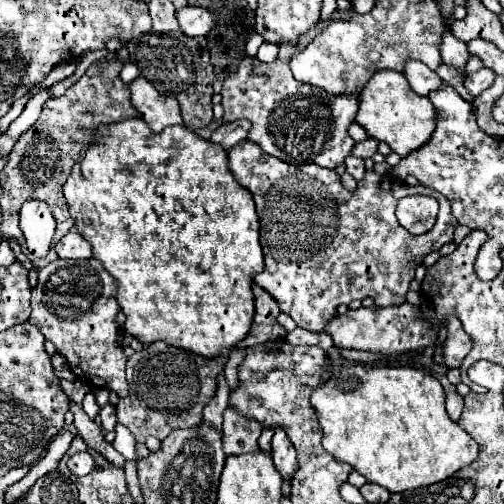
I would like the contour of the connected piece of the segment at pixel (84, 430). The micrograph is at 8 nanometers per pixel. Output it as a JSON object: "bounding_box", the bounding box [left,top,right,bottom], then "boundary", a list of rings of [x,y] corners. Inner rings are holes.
{"bounding_box":[70,400,124,466],"boundary":[[[70,400],[70,412],[74,414],[74,426],[76,426],[76,430],[78,430],[78,436],[84,438],[84,442],[86,442],[90,448],[94,448],[96,452],[100,452],[106,460],[114,462],[114,466],[124,466],[124,456],[122,456],[120,452],[116,452],[114,446],[104,440],[102,430],[98,428],[98,424],[96,424],[94,420],[90,420],[90,418],[86,416],[86,412],[82,410],[82,406],[78,406],[78,404],[74,404],[74,402]]]}

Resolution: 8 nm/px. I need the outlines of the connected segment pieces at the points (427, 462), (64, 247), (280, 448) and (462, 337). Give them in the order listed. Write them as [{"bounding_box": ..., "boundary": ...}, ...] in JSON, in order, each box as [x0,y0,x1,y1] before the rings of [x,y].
[{"bounding_box":[310,364,478,492],"boundary":[[[354,364],[334,372],[328,382],[322,382],[318,388],[314,388],[310,404],[322,428],[324,450],[340,462],[350,464],[368,482],[390,492],[404,492],[442,482],[462,466],[474,462],[474,456],[478,454],[478,444],[472,440],[472,436],[448,418],[442,384],[422,368]]]},{"bounding_box":[56,232,92,260],"boundary":[[[68,232],[66,236],[62,236],[56,244],[56,252],[58,252],[60,258],[72,258],[72,260],[92,256],[90,244],[78,232]]]},{"bounding_box":[272,428,298,482],"boundary":[[[282,428],[274,430],[272,460],[274,460],[276,470],[282,474],[282,478],[290,482],[294,472],[298,470],[298,460],[296,460],[296,450],[290,446],[290,440],[286,438],[286,432]]]},{"bounding_box":[444,316,472,368],"boundary":[[[448,316],[448,338],[444,342],[444,364],[448,368],[460,368],[462,360],[472,350],[472,340],[462,330],[456,316]]]}]

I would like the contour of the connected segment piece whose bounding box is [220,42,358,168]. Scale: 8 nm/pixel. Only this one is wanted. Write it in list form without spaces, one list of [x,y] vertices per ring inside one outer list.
[[[280,42],[280,52],[278,58],[270,64],[260,62],[258,58],[246,56],[238,70],[234,74],[230,74],[224,80],[222,86],[222,106],[224,106],[224,122],[234,122],[238,118],[246,118],[252,122],[252,130],[248,134],[248,140],[256,142],[266,154],[280,158],[282,162],[294,164],[294,166],[302,166],[302,164],[318,164],[324,168],[336,168],[344,162],[344,158],[352,152],[354,140],[348,136],[348,126],[354,122],[356,118],[356,110],[358,110],[358,100],[356,98],[334,98],[328,96],[324,90],[318,90],[314,86],[306,86],[298,80],[292,78],[290,74],[290,58],[302,50],[298,44],[292,42]]]

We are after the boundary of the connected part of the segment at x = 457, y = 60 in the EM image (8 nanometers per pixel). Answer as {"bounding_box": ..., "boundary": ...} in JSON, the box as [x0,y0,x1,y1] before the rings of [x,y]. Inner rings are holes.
{"bounding_box":[440,28,470,72],"boundary":[[[446,28],[446,32],[442,34],[442,40],[440,40],[440,54],[442,54],[442,62],[448,64],[448,66],[454,66],[458,70],[464,72],[464,66],[470,58],[470,52],[466,48],[466,42],[458,40],[450,28]]]}

